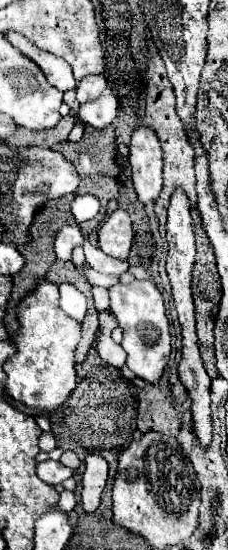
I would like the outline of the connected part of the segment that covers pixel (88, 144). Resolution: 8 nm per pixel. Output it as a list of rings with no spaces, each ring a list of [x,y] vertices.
[[[85,127],[85,133],[83,133],[83,139],[79,143],[71,143],[71,141],[63,141],[63,143],[57,143],[53,147],[55,151],[61,151],[65,155],[65,159],[69,159],[73,165],[77,165],[77,157],[81,153],[87,153],[89,159],[89,169],[87,169],[87,177],[83,179],[83,183],[79,185],[77,189],[77,195],[95,195],[101,199],[101,211],[99,215],[93,219],[93,221],[87,221],[83,223],[83,227],[89,227],[87,233],[91,233],[93,229],[97,229],[101,223],[103,223],[103,217],[105,217],[105,207],[107,207],[107,201],[109,199],[115,199],[117,197],[117,191],[119,191],[119,185],[117,185],[117,177],[119,177],[119,169],[115,169],[115,133],[113,133],[113,127],[107,127],[103,131],[97,131],[93,127]]]

